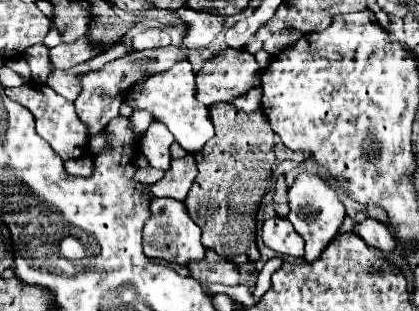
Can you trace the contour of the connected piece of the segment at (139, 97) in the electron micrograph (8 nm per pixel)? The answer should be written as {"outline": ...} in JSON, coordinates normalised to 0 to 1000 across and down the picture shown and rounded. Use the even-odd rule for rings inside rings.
{"outline":[[[425,196],[401,228],[363,241],[344,273],[310,286],[301,325],[320,338],[325,350],[358,357],[368,383],[387,389],[411,421],[425,466],[444,492],[473,492],[511,441],[511,408],[496,376],[492,338],[482,338],[463,312],[463,228],[458,228],[453,196]]]}

